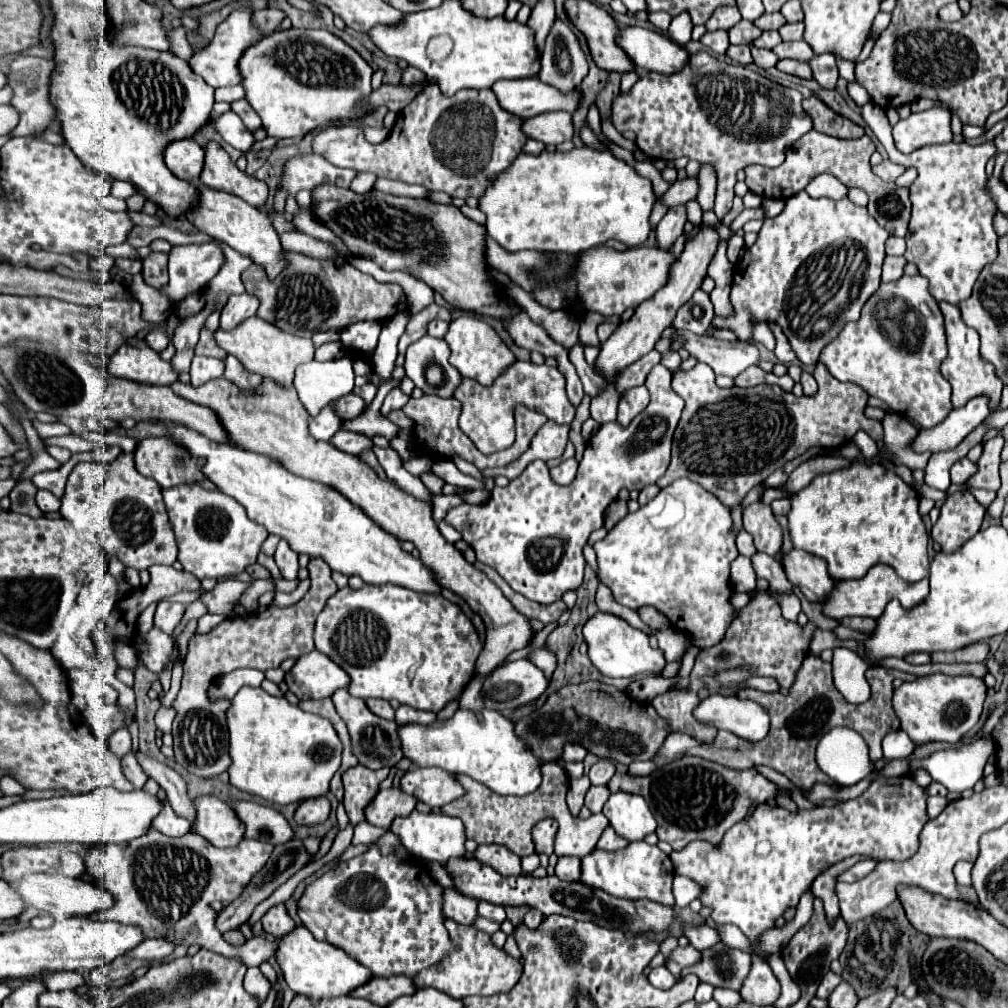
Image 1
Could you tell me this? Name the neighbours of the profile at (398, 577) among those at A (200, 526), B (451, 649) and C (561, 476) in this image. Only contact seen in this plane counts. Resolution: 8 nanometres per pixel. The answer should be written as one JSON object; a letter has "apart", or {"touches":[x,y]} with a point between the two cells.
{"A":{"touches":[245,510]},"B":{"touches":[404,587]},"C":"apart"}

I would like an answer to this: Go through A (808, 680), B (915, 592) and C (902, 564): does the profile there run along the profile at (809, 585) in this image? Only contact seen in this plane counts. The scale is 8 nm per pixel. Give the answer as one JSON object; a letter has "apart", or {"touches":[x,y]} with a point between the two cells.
{"A":"apart","B":{"touches":[830,593]},"C":{"touches":[818,557]}}

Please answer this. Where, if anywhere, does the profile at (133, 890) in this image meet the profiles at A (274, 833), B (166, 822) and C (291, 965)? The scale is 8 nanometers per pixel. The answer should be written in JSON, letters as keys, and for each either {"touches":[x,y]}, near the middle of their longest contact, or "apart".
{"A":{"touches":[259,841]},"B":{"touches":[168,835]},"C":{"touches":[275,946]}}

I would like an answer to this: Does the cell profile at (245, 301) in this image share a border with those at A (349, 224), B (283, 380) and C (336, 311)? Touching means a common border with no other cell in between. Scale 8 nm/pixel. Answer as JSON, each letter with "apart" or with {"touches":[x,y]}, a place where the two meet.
{"A":"apart","B":{"touches":[238,325]},"C":{"touches":[256,297]}}

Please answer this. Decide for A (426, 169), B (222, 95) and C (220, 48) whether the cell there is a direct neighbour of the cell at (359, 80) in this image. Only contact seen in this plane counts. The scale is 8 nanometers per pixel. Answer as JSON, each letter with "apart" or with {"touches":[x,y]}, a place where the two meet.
{"A":{"touches":[320,127]},"B":{"touches":[243,90]},"C":{"touches":[240,56]}}

